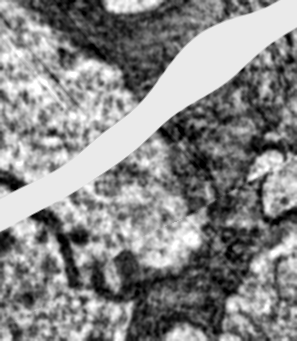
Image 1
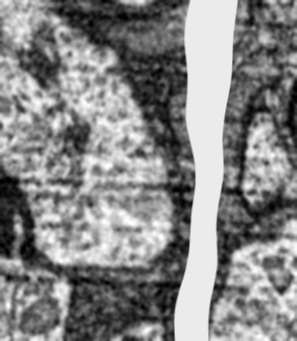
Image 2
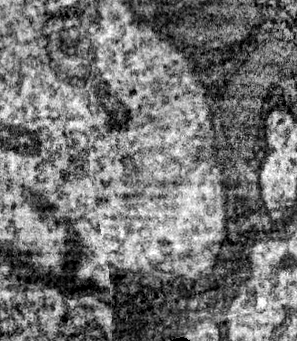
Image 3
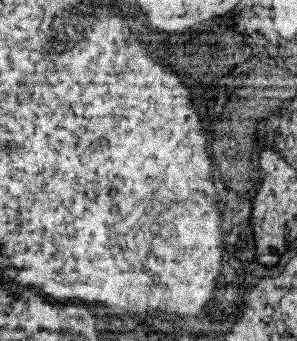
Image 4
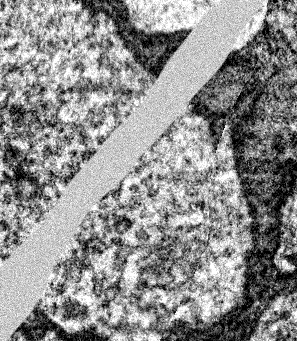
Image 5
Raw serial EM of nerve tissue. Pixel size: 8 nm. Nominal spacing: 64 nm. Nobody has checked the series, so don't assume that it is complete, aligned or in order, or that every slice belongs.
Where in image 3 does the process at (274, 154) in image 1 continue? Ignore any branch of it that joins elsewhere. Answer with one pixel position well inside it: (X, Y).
(288, 175)

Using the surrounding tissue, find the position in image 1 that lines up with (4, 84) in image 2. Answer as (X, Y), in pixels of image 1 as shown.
(10, 93)

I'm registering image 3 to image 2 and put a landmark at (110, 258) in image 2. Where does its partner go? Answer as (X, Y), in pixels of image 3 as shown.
(160, 250)

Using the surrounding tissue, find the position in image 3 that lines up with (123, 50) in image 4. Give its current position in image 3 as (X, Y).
(136, 20)

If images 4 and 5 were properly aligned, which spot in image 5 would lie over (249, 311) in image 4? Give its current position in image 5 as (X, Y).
(262, 311)

